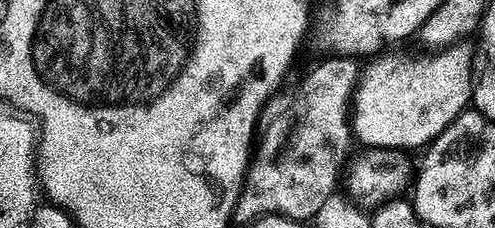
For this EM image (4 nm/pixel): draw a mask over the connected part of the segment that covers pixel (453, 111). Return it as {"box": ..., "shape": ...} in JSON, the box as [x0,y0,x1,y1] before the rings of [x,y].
{"box":[349,43,472,151],"shape":[[[454,43],[435,51],[439,53],[423,53],[420,57],[391,52],[395,51],[387,51],[368,60],[359,74],[359,84],[353,94],[353,108],[349,113],[354,140],[358,144],[360,141],[360,146],[373,149],[412,151],[418,145],[426,147],[472,104],[471,49],[467,43]]]}

